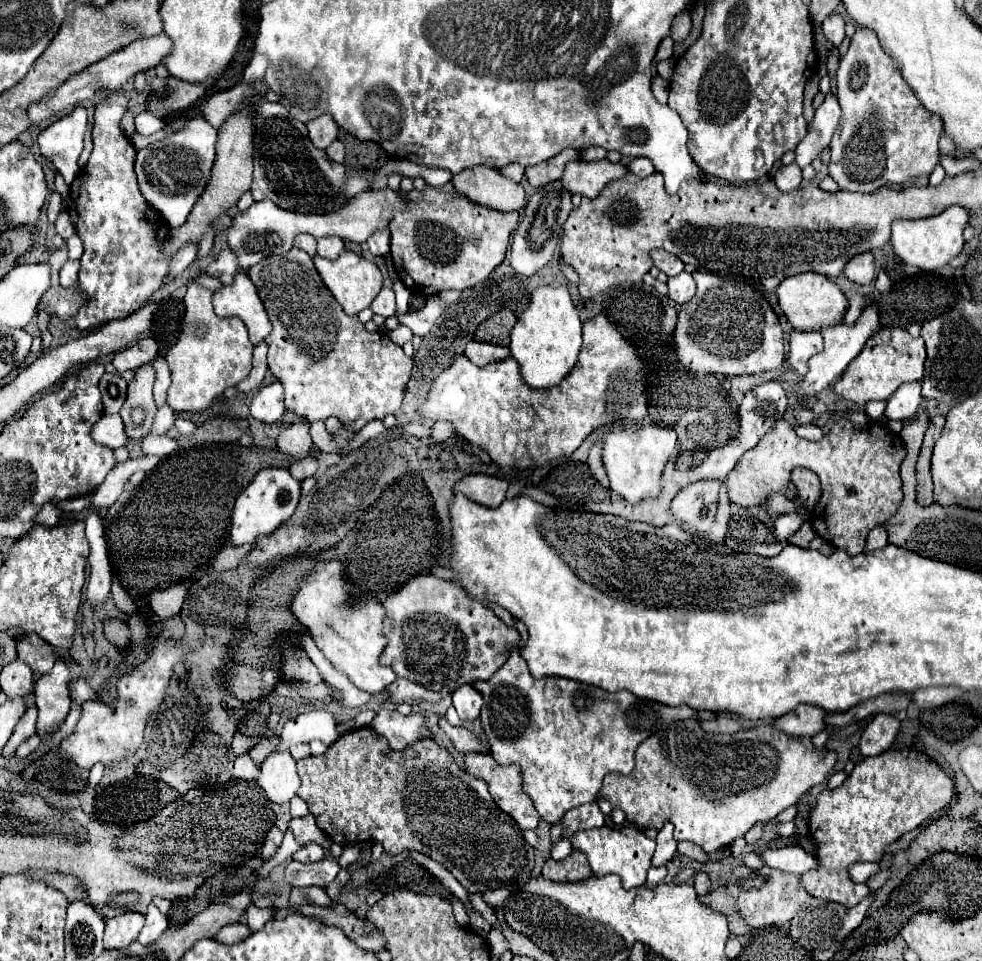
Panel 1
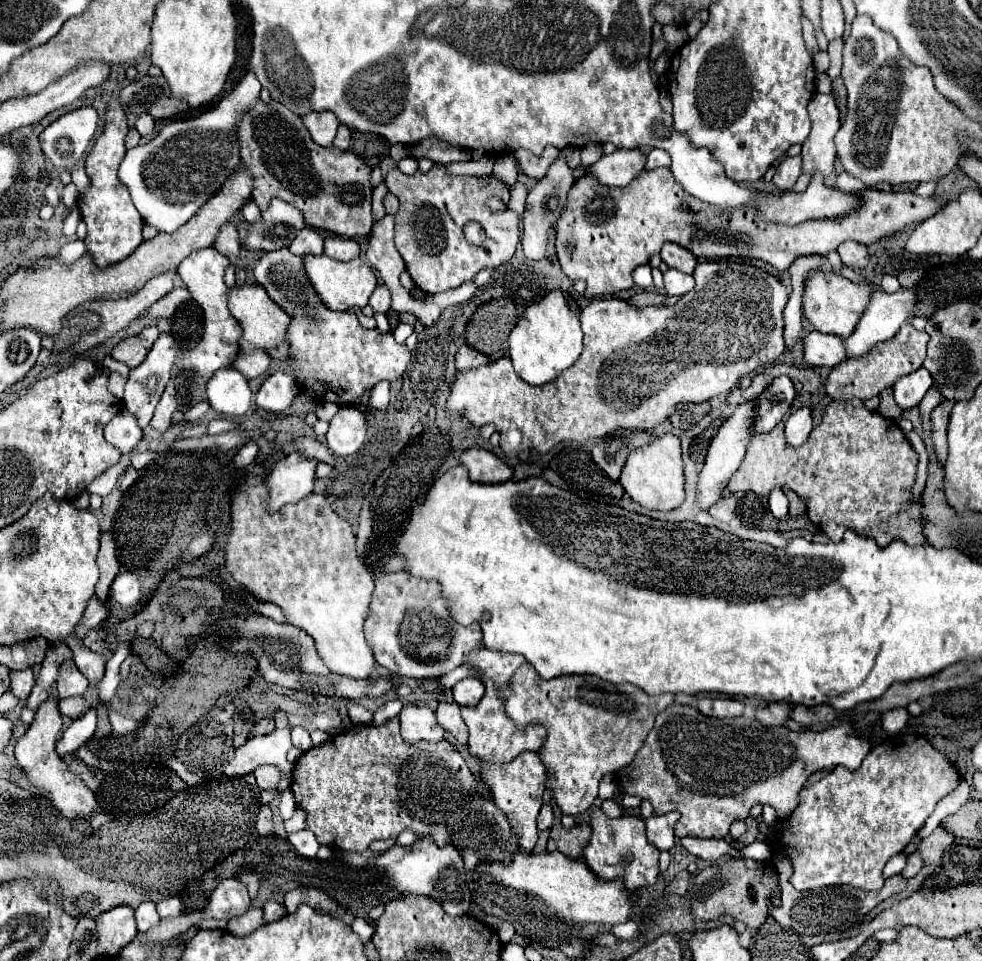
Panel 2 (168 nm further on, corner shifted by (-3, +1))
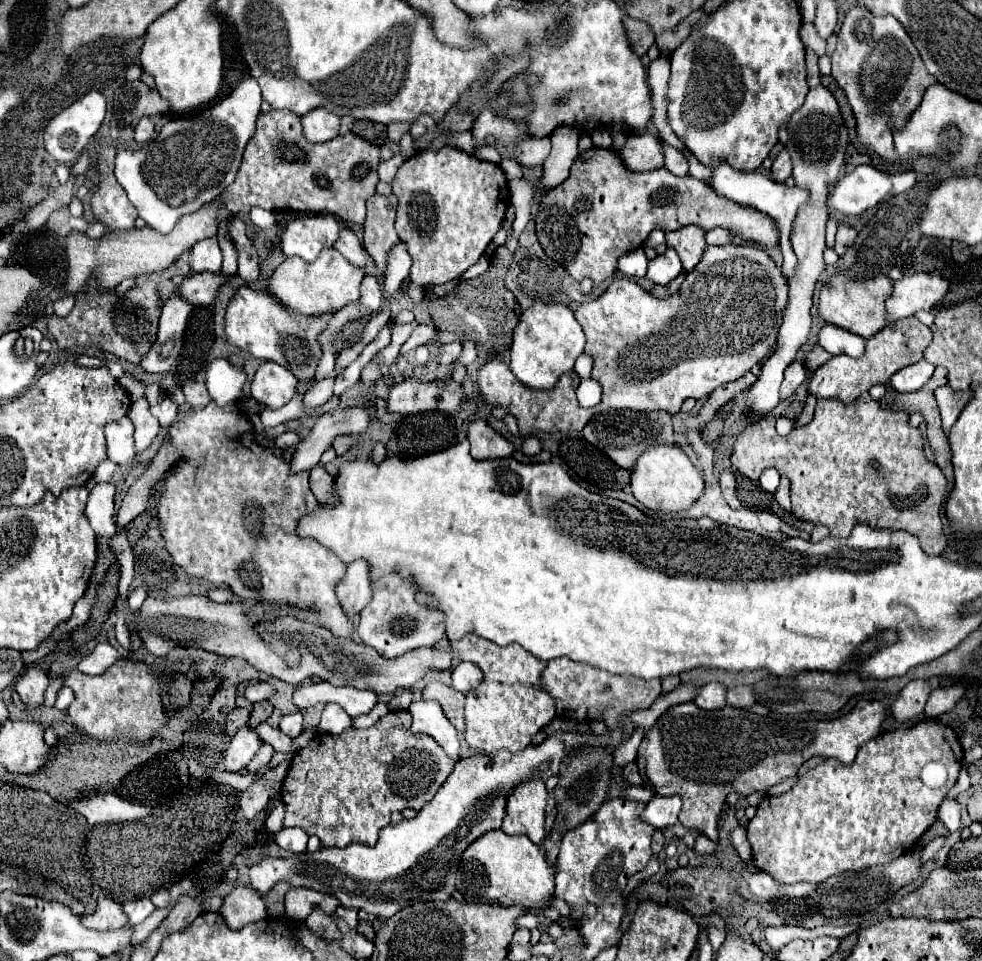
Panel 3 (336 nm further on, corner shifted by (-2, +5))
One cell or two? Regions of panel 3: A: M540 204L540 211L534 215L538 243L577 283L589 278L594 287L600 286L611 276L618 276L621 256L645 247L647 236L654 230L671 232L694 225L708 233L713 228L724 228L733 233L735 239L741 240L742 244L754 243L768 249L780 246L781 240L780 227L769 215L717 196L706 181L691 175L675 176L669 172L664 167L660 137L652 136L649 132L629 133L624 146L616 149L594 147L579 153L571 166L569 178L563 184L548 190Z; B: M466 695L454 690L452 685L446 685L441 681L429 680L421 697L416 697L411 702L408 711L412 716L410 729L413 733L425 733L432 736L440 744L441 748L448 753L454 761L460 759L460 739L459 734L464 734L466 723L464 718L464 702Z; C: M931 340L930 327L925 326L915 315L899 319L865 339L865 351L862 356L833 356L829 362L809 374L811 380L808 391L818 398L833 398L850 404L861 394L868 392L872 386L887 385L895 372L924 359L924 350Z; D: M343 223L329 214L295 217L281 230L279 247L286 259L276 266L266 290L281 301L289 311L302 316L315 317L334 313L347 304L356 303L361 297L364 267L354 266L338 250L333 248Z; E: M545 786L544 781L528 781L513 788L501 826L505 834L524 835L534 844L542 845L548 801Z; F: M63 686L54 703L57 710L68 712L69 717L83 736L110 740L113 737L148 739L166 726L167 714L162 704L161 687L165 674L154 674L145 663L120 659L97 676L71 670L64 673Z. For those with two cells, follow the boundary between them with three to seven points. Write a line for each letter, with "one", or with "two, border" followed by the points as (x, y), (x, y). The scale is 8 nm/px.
A: two, border (614, 149), (614, 153), (620, 161), (630, 170), (646, 171), (656, 167), (663, 167)
B: two, border (420, 698), (433, 699), (440, 706), (444, 715), (458, 734)
C: one
D: two, border (332, 247), (323, 249), (310, 262), (297, 255), (286, 257)
E: one
F: two, border (63, 686), (65, 685), (73, 692), (73, 698), (67, 711)

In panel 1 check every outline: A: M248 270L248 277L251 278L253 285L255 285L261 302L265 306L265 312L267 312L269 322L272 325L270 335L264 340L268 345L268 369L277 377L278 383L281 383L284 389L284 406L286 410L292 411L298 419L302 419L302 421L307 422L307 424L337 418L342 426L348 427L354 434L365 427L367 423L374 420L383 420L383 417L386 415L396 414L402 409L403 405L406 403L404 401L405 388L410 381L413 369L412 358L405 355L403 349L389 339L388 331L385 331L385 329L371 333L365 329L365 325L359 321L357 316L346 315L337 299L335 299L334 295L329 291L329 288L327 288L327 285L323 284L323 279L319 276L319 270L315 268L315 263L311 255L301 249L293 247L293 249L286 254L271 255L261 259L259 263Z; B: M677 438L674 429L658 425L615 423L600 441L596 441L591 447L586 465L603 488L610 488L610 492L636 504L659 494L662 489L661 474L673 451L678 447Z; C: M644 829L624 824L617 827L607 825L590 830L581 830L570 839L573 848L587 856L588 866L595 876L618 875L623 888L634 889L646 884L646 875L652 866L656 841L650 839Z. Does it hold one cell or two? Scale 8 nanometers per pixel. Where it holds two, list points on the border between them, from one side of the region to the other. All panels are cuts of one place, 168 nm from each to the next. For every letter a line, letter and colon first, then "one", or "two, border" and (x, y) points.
A: one
B: two, border (600, 441), (600, 459), (610, 487)
C: one

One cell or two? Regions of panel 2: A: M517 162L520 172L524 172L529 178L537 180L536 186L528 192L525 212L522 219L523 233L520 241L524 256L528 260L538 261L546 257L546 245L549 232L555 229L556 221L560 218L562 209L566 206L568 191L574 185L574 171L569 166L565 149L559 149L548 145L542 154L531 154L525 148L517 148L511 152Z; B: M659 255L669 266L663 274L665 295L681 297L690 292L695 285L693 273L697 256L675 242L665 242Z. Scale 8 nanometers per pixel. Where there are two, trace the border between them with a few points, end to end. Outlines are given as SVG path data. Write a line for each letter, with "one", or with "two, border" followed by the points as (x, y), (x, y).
A: two, border (560, 149), (558, 155), (537, 181)
B: two, border (668, 267), (674, 267), (692, 275)

